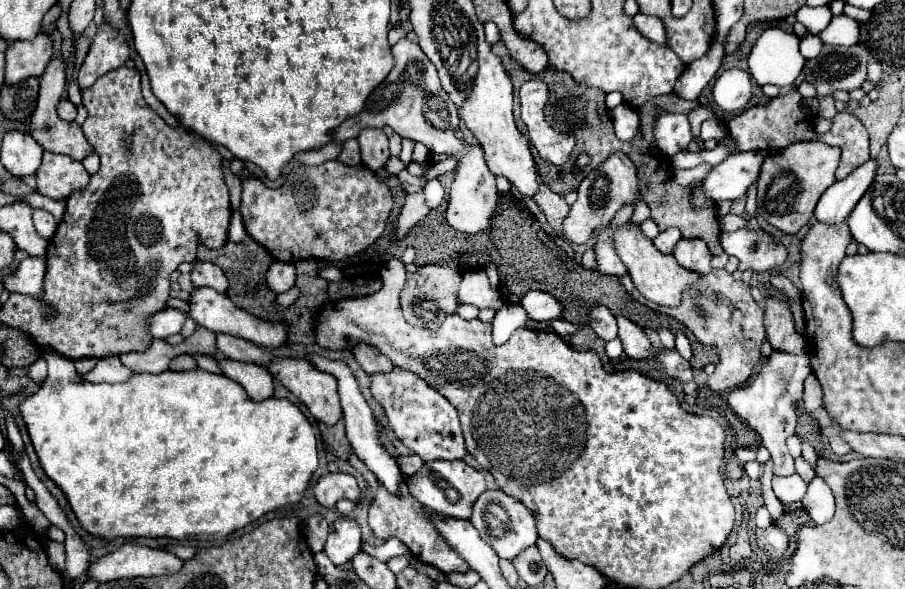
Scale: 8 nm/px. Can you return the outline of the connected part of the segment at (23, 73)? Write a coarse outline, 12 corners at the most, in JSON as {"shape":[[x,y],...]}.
{"shape":[[47,33],[7,49],[5,83],[41,77],[53,55]]}

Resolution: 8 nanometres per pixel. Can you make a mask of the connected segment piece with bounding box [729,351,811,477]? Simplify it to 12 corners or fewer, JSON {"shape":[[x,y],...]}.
{"shape":[[773,351],[729,393],[729,407],[761,435],[773,475],[793,475],[785,439],[809,359]]}

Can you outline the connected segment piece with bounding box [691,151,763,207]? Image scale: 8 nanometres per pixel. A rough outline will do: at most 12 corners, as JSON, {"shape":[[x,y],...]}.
{"shape":[[729,155],[691,191],[691,205],[733,201],[757,179],[763,155]]}

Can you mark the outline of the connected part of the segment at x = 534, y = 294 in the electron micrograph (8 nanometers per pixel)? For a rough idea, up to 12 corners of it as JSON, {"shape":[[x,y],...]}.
{"shape":[[529,291],[521,305],[535,321],[563,319],[563,305],[545,291]]}

